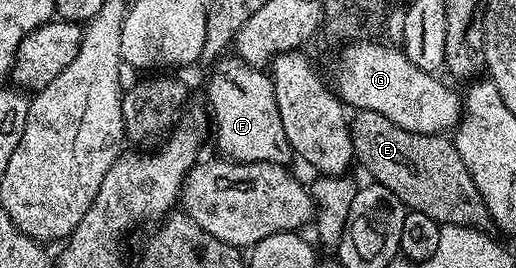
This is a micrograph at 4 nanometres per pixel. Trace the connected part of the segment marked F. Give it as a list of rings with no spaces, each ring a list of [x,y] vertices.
[[[234,54],[224,55],[214,61],[211,81],[207,84],[207,104],[210,119],[213,121],[213,140],[227,158],[250,158],[264,160],[270,164],[290,165],[293,160],[291,143],[285,138],[285,126],[281,126],[281,114],[277,114],[275,87],[266,71],[249,66]]]

